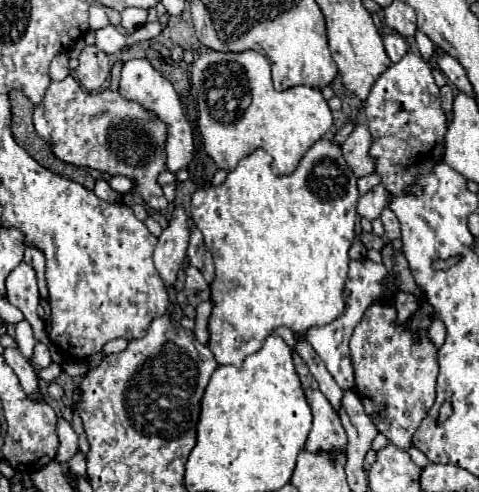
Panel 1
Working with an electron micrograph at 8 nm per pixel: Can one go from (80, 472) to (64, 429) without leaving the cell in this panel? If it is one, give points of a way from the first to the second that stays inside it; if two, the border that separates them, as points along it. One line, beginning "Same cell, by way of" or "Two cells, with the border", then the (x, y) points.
Two cells, with the border (65, 466), (67, 465), (67, 462), (69, 462), (69, 460), (71, 460), (71, 458), (73, 458), (73, 456), (75, 456), (75, 454), (79, 451)

